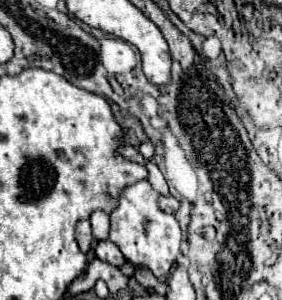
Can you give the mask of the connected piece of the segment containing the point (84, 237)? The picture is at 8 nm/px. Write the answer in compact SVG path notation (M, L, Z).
M87 219L85 221L77 221L77 225L75 225L75 239L77 239L79 247L83 249L83 253L87 253L89 247L91 247L91 241L93 241L91 223Z

